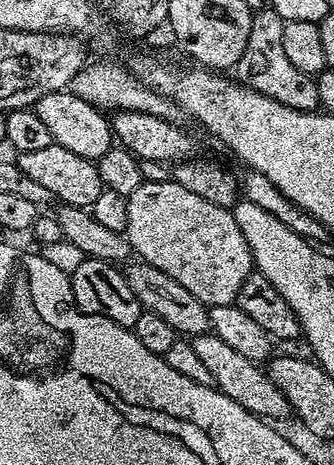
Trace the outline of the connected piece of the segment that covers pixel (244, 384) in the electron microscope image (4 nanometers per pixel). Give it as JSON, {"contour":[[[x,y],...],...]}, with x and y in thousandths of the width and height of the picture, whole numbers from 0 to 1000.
{"contour":[[[635,714],[578,720],[575,733],[587,748],[599,774],[611,774],[611,785],[623,789],[623,800],[635,809],[641,830],[680,847],[719,877],[754,886],[766,897],[787,903],[865,901],[874,880],[862,865],[862,852],[814,826],[805,802],[775,781],[740,774],[722,757],[704,757],[659,723]]]}

